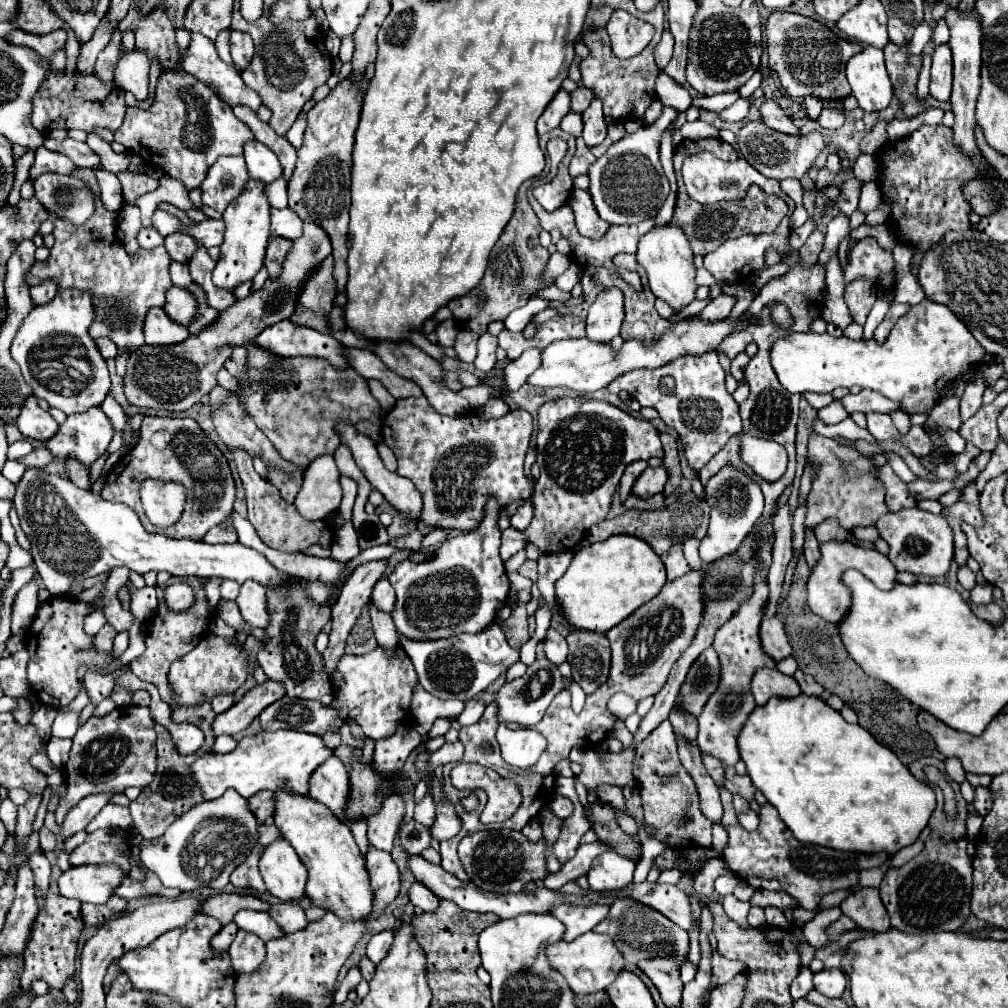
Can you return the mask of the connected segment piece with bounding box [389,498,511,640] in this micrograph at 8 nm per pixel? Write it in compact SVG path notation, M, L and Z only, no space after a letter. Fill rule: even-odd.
M489 498L485 516L473 532L447 538L437 556L427 562L401 560L395 564L389 582L397 592L393 622L399 634L415 640L441 640L455 634L477 634L495 624L511 590L499 556L501 530L497 528L497 516L499 506L495 506L495 498Z

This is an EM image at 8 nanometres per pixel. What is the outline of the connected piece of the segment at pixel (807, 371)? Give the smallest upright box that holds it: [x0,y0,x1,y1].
[771,300,985,414]

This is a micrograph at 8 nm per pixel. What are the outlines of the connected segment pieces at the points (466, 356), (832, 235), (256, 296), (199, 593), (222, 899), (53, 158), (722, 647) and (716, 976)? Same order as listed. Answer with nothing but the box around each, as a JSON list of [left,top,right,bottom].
[[453,328,479,362],[819,216,851,262],[123,224,331,412],[129,578,211,702],[201,894,271,924],[29,148,75,180],[697,546,775,768],[711,952,743,988]]

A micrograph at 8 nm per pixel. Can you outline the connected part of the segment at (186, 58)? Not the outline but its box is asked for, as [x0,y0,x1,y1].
[179,32,263,110]

